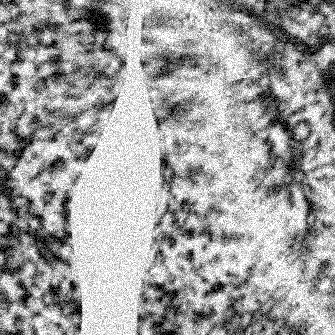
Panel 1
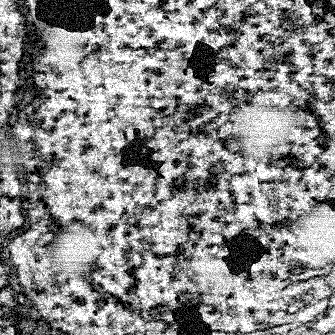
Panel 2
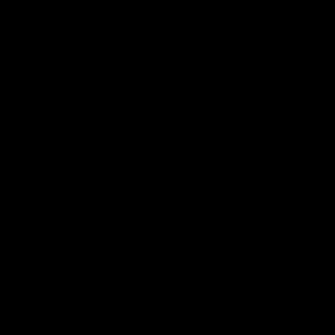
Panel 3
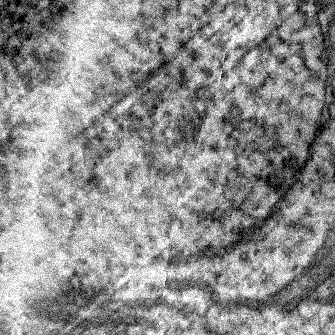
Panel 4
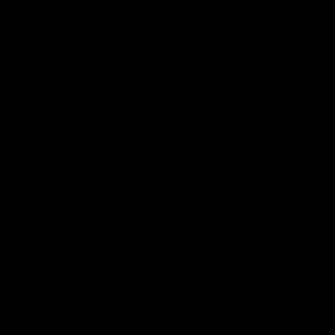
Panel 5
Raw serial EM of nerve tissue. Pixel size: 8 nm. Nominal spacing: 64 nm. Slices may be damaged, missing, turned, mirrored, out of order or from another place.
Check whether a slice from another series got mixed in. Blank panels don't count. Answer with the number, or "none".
none

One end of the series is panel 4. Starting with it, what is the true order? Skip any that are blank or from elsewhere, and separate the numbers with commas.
4, 2, 1

